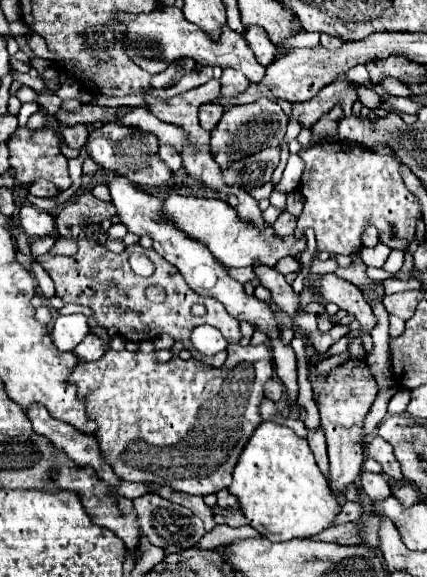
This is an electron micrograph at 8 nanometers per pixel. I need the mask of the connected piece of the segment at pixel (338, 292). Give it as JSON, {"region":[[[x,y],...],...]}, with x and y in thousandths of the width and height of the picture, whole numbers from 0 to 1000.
{"region":[[[763,475],[759,482],[749,482],[745,516],[754,523],[782,523],[815,544],[834,548],[852,575],[867,575],[885,562],[885,551],[871,544],[871,534],[852,520],[848,506],[829,492],[792,482],[787,475]]]}

